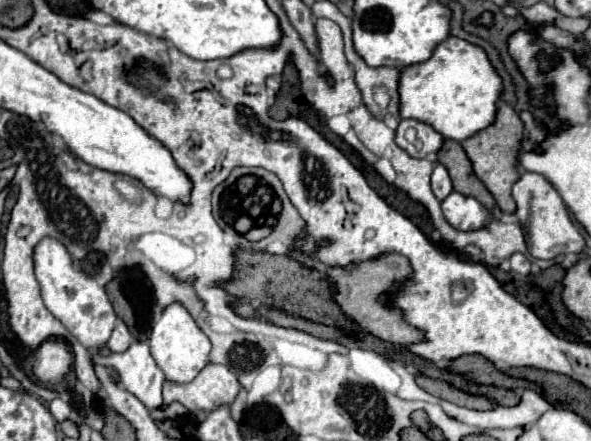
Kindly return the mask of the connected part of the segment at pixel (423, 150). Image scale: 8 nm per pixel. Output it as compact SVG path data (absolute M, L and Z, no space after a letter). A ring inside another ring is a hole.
M401 120L399 126L397 126L397 132L395 132L395 142L405 152L409 152L413 158L427 158L431 154L437 154L437 150L441 148L443 136L433 126L429 126L425 122L419 122L419 120ZM409 128L417 130L417 140L421 142L421 148L417 148L413 142L409 142L405 138L405 132Z

